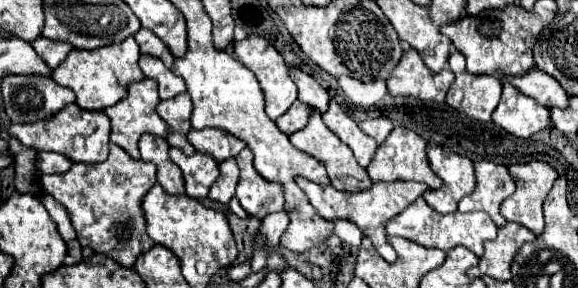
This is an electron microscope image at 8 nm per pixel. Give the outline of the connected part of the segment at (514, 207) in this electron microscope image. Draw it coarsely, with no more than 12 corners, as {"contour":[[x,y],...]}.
{"contour":[[539,160],[513,164],[501,214],[539,236],[543,200],[559,174]]}

